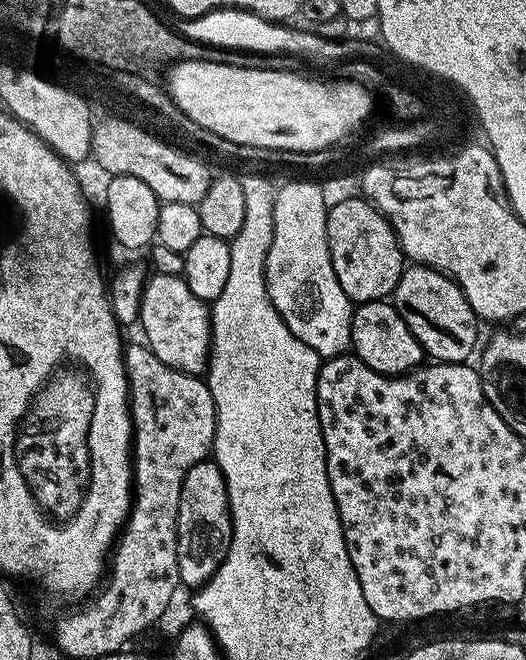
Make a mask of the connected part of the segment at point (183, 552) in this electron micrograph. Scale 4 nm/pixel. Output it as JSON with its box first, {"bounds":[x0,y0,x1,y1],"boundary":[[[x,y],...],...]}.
{"bounds":[176,458,232,590],"boundary":[[[209,458],[198,462],[198,466],[190,466],[186,474],[186,482],[182,482],[182,502],[178,502],[178,522],[176,523],[178,538],[178,572],[180,583],[186,589],[199,590],[203,584],[210,582],[222,566],[232,541],[232,512],[228,509],[228,487],[224,481],[222,470],[215,459]]]}

